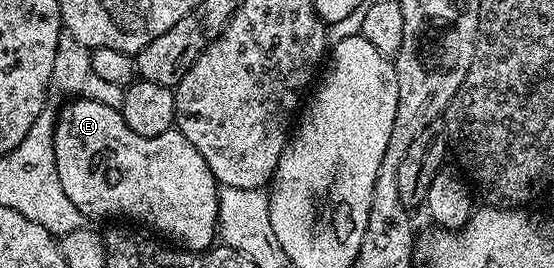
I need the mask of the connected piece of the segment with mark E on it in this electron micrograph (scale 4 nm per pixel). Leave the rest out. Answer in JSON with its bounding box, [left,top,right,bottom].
[52,98,219,252]

